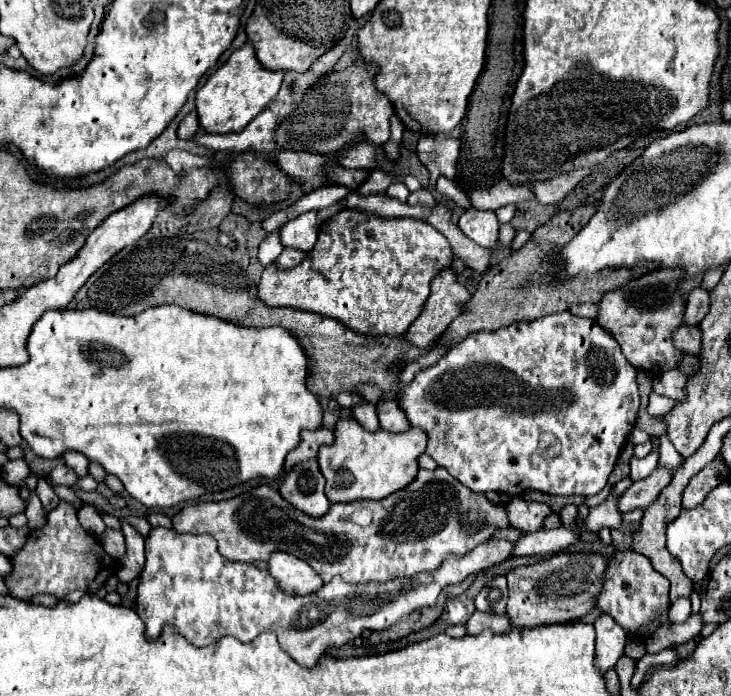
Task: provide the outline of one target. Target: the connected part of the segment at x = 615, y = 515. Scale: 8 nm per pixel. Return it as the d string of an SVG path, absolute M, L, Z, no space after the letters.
M614 489L610 491L610 495L596 507L590 509L588 517L582 521L582 527L586 531L598 531L600 527L608 525L608 527L618 527L622 523L620 519L620 511L618 511L618 495L614 493Z

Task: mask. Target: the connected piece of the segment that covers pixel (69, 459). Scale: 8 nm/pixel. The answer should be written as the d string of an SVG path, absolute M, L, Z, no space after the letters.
M66 451L64 453L64 463L68 467L72 467L78 473L80 479L88 475L88 459L86 459L84 453L80 453L80 451Z

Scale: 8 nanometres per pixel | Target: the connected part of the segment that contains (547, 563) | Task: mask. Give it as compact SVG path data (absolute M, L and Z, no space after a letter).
M560 553L550 559L512 569L506 575L510 591L506 615L510 623L514 627L568 623L594 611L610 559L612 557L600 553Z

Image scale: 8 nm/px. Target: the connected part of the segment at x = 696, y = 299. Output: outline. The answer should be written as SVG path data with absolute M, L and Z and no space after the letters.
M694 287L688 295L688 307L686 307L686 325L700 325L700 321L706 317L710 311L710 301L708 301L708 289Z

